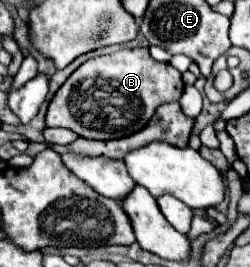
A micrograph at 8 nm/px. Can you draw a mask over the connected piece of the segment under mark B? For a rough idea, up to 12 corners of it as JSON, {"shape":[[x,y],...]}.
{"shape":[[149,48],[83,62],[53,96],[45,124],[143,128],[177,102],[181,72]]}

